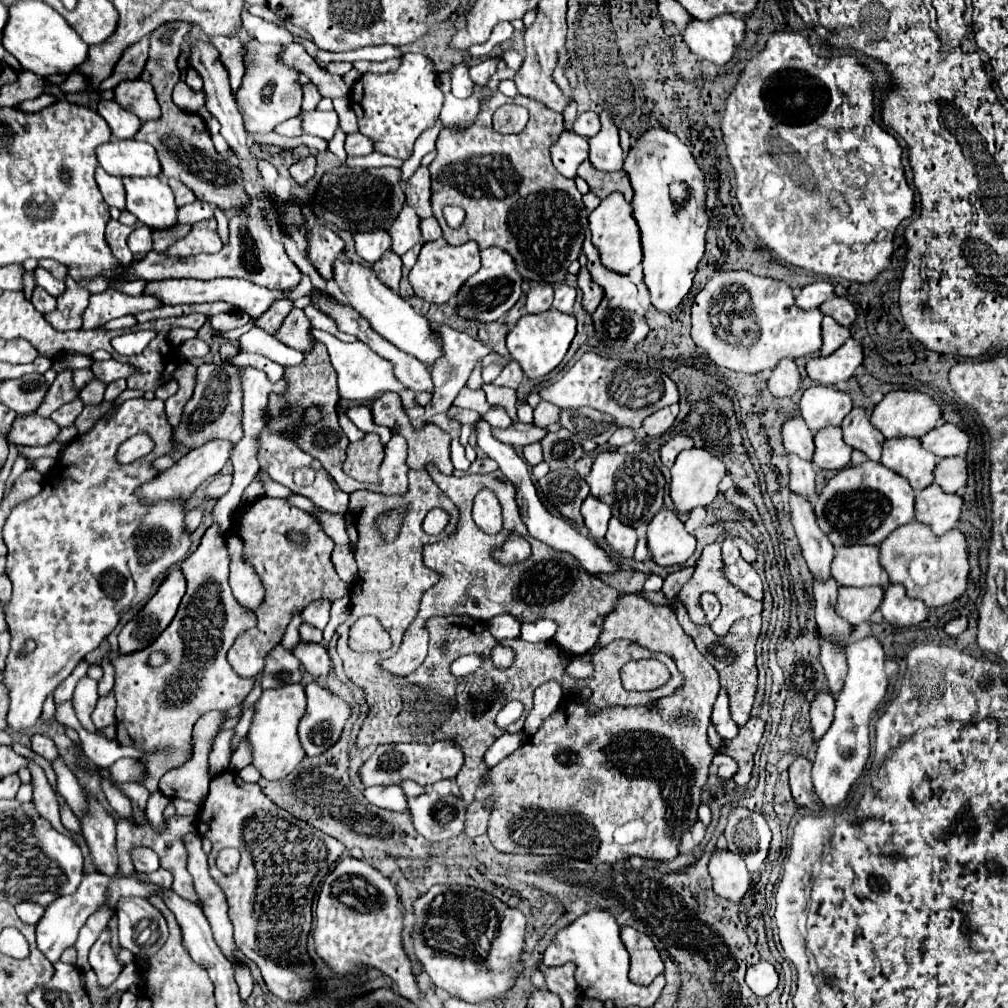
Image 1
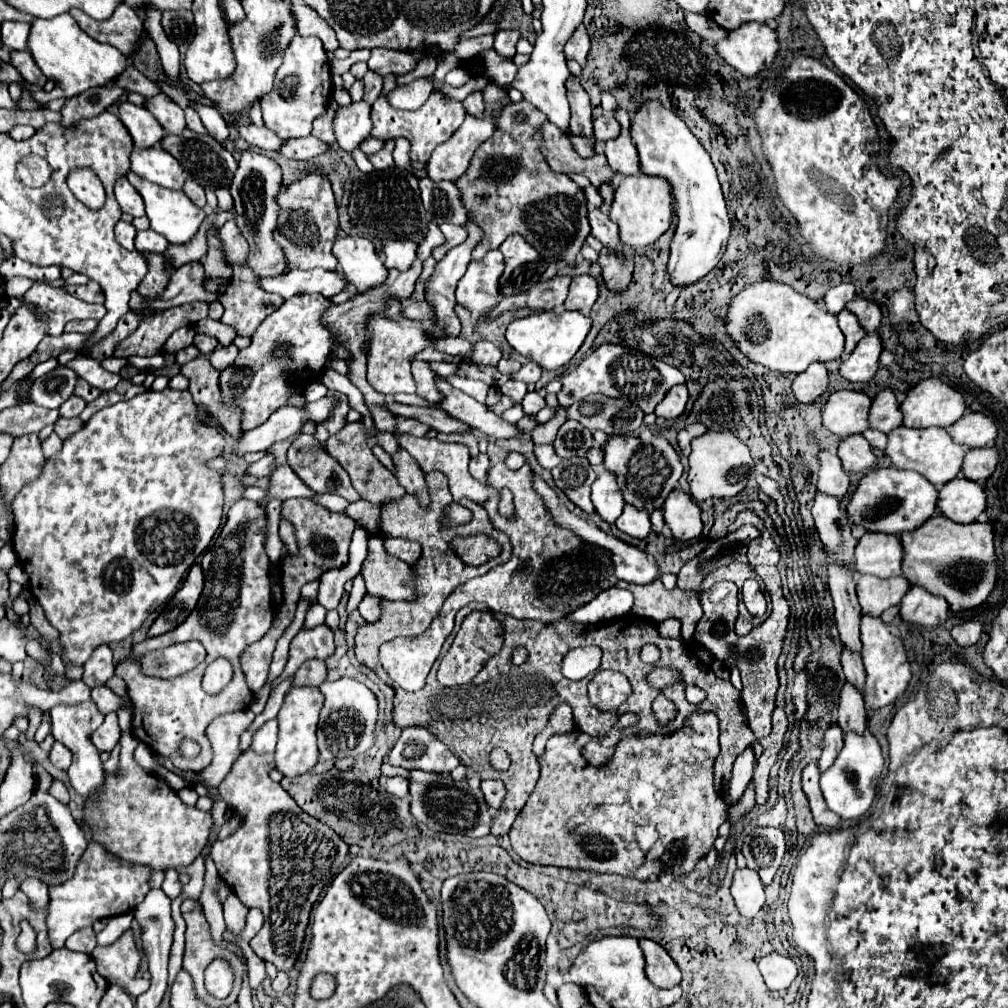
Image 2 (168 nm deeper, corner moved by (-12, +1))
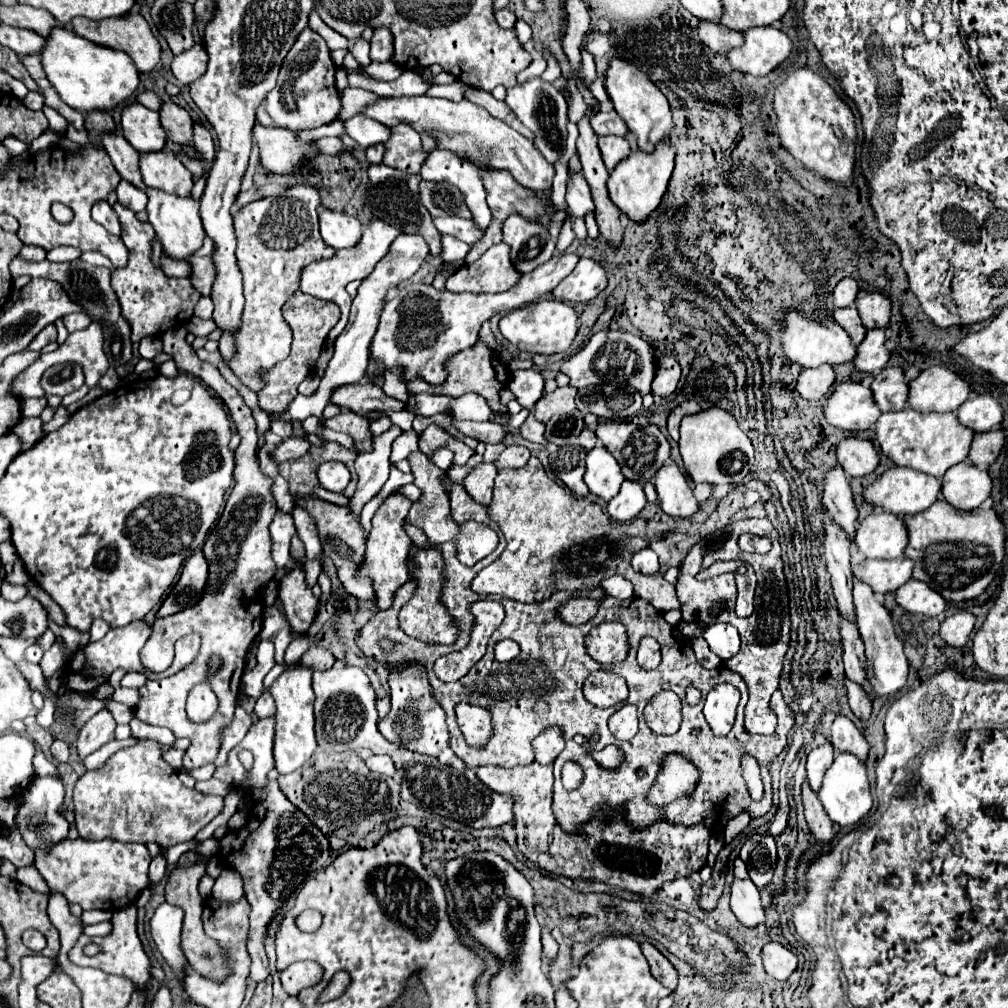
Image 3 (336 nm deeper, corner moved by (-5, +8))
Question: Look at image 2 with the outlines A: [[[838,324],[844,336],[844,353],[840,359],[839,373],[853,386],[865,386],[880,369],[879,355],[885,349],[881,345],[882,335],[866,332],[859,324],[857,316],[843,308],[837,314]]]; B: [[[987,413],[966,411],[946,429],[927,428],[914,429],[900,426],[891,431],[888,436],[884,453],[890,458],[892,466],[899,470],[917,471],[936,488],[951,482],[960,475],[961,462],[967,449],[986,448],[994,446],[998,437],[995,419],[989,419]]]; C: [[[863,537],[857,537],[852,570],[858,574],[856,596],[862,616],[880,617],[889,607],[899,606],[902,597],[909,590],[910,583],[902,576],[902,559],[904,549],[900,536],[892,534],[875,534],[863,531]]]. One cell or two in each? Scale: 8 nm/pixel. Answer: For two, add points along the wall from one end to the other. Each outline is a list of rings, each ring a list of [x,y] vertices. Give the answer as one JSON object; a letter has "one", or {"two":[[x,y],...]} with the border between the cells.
{"A":{"two":[[866,332],[852,350],[843,357]]},"B":{"two":[[946,429],[946,433],[950,438],[966,449]]},"C":{"two":[[859,575],[871,574],[879,578],[901,576]]}}

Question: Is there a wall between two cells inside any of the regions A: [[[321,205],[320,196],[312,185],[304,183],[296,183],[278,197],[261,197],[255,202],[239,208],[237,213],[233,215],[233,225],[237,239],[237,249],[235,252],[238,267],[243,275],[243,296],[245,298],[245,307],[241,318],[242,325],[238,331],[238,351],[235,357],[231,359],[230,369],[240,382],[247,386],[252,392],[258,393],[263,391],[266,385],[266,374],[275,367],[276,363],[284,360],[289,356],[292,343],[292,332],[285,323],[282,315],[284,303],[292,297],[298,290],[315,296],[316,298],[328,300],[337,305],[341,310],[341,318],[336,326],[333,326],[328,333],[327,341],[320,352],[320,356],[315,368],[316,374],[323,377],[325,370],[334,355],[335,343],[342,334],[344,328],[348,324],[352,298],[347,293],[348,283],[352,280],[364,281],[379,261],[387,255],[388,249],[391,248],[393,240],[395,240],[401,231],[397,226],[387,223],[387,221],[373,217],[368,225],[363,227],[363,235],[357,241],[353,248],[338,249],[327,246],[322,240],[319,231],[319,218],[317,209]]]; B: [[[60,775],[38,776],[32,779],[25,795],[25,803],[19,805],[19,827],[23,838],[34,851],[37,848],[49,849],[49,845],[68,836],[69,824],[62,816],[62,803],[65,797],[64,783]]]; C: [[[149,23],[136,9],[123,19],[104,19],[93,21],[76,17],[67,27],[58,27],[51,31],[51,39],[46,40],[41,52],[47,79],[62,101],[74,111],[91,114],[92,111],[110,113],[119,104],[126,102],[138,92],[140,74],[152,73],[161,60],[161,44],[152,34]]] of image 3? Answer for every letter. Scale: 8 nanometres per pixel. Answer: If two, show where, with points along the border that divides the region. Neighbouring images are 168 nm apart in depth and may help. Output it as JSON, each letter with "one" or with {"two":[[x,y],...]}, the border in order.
{"A":{"two":[[336,250],[329,258],[312,261],[300,273],[299,289]]},"B":"one","C":{"two":[[70,26],[75,33],[91,43],[123,51],[132,60],[140,73]]}}

